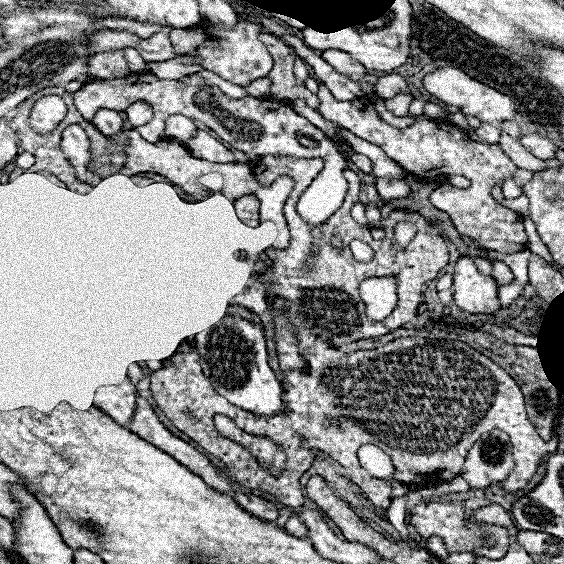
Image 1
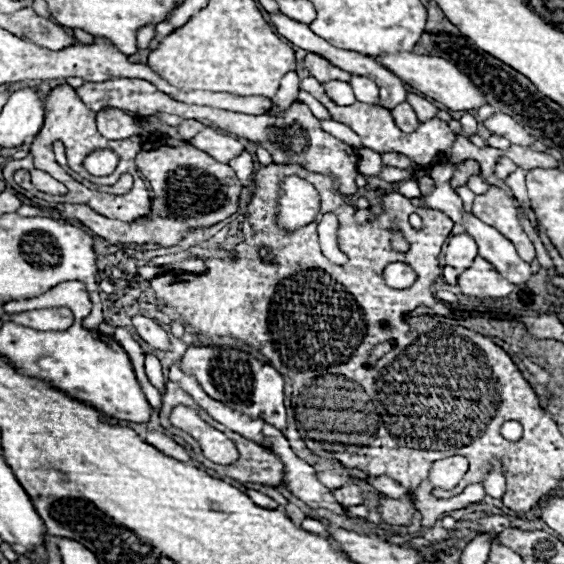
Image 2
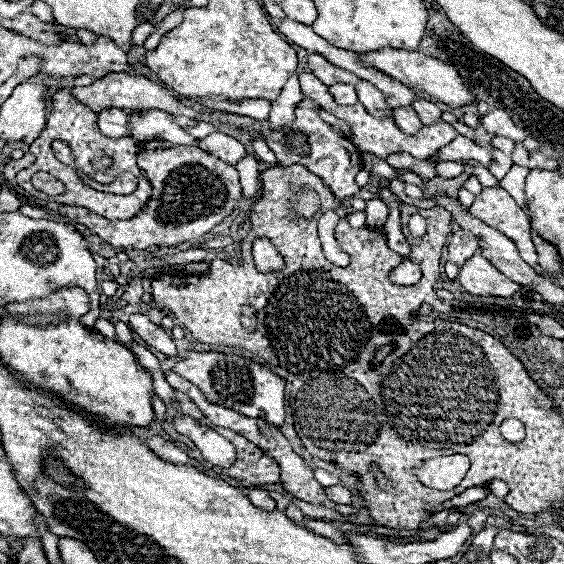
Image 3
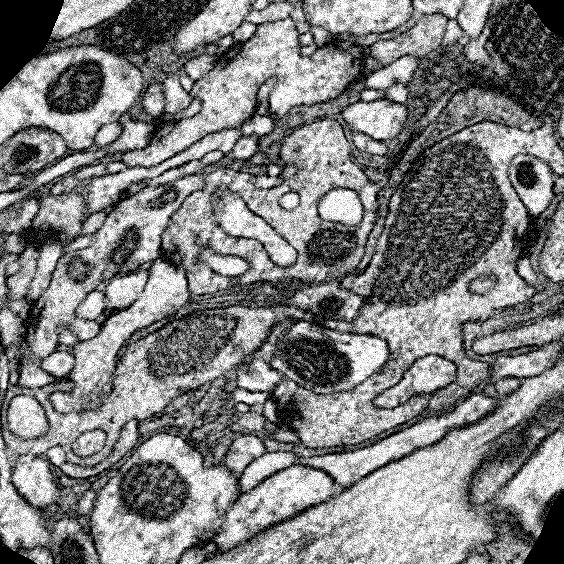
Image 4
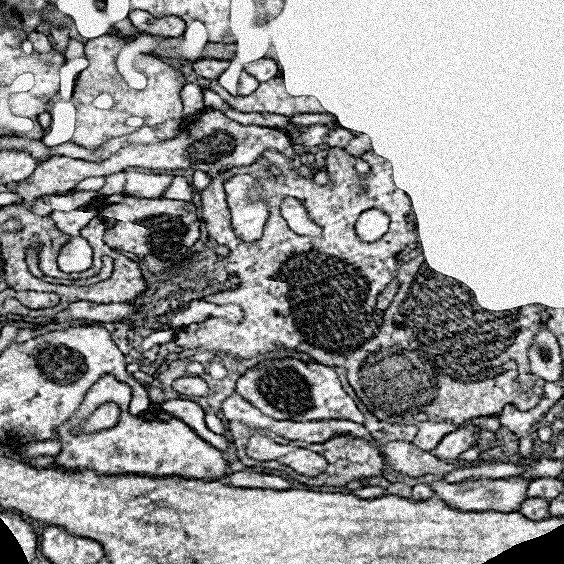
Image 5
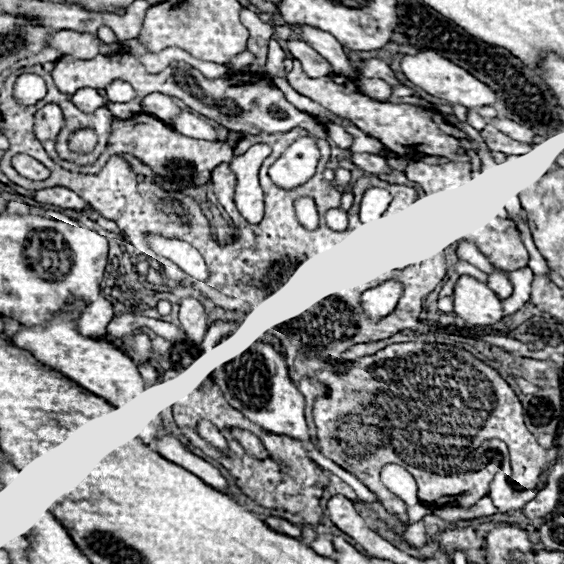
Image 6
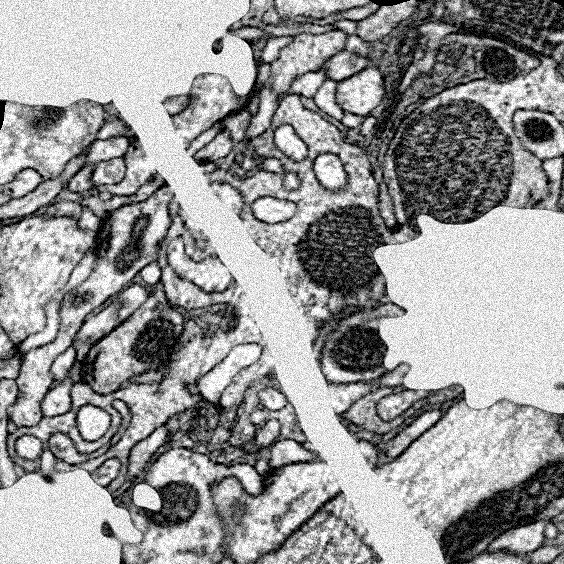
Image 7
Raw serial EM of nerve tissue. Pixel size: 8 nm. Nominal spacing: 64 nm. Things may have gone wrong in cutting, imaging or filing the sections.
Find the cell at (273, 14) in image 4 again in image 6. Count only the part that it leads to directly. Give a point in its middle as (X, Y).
(496, 142)

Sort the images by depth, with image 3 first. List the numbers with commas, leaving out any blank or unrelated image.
3, 2, 5, 7, 6, 1, 4

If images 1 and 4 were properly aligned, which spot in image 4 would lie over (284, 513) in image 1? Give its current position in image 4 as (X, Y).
(488, 386)

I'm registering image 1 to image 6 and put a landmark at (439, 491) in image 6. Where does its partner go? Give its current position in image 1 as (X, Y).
(416, 470)

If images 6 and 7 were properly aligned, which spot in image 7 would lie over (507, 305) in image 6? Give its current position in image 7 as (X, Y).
(373, 67)

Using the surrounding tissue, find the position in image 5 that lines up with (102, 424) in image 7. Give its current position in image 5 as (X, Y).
(80, 262)

